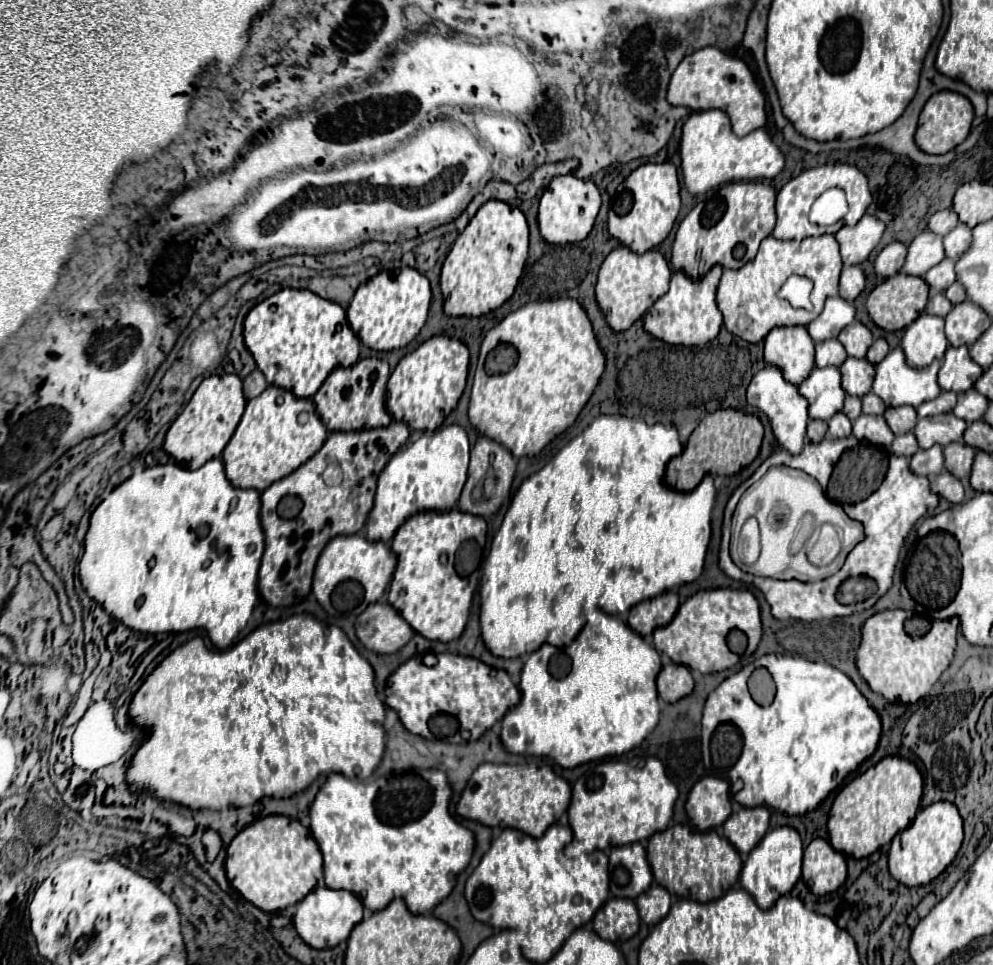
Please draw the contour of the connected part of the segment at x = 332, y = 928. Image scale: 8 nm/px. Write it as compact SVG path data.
M318 885L316 889L312 889L296 907L298 909L294 913L294 927L302 941L314 949L328 949L336 947L340 941L346 941L354 925L360 923L364 915L364 905L354 893L328 889L326 885Z

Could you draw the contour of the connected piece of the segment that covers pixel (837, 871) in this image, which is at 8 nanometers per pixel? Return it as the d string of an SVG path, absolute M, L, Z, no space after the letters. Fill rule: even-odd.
M814 839L804 849L802 879L814 895L836 891L846 881L846 857L824 839Z

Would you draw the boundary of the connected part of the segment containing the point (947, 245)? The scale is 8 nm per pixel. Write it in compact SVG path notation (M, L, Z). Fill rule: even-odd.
M958 223L946 237L944 237L944 249L946 249L946 257L958 261L962 257L962 253L968 251L972 243L972 229L964 223Z

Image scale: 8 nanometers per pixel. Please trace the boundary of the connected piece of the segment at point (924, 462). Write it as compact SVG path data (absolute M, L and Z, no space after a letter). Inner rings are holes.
M934 445L930 449L918 449L918 453L914 453L914 457L910 459L910 469L924 477L938 475L944 469L942 447Z

